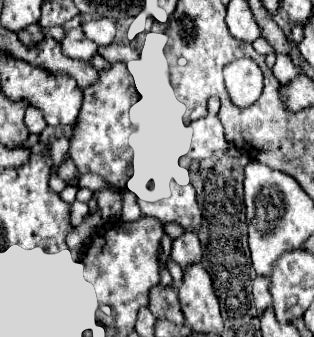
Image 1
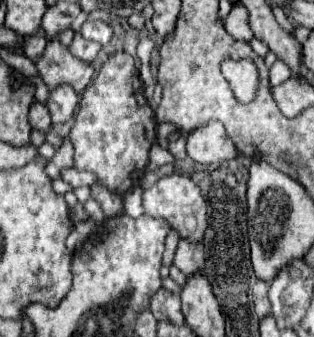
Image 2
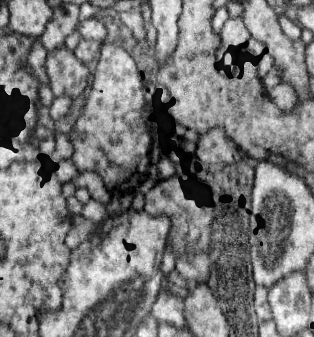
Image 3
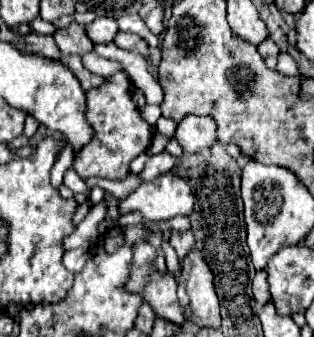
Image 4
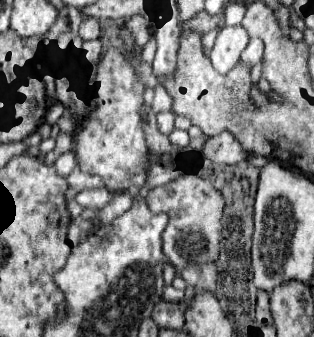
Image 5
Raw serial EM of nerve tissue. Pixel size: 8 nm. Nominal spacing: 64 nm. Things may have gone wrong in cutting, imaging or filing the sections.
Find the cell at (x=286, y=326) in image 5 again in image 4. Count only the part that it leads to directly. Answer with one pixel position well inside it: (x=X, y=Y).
(x=296, y=274)

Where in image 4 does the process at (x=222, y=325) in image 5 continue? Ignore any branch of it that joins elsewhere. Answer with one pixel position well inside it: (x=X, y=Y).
(x=196, y=284)

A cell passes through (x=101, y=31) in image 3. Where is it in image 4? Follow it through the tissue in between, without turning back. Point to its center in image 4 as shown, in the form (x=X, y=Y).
(x=103, y=30)

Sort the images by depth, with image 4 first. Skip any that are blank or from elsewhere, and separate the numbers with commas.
4, 1, 2, 3, 5

